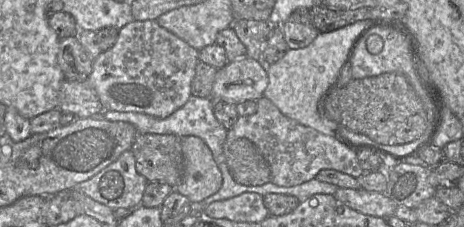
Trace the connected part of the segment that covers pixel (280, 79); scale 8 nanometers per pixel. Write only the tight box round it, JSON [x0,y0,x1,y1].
[264,20,369,146]

